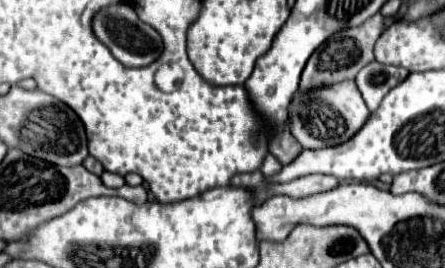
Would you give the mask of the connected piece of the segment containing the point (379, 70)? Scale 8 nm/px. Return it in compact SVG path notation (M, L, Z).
M380 62L366 64L356 76L356 84L362 92L362 98L368 106L368 110L374 112L378 108L378 104L382 102L382 98L394 86L398 86L406 76L408 76L408 72L398 66L386 66Z

